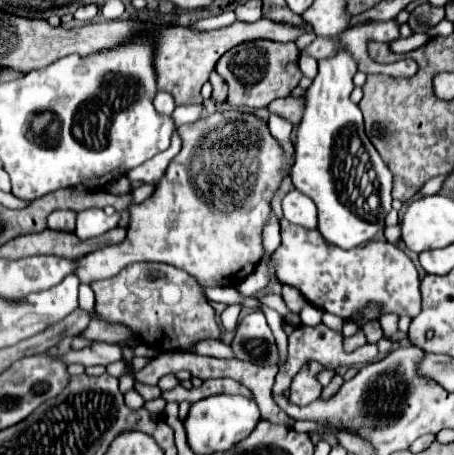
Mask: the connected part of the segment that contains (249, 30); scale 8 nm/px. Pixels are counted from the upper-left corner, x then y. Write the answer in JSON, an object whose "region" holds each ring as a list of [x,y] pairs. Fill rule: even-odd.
{"region":[[[259,19],[255,23],[235,21],[229,27],[207,31],[207,33],[193,33],[187,27],[161,27],[159,39],[157,39],[157,57],[155,57],[157,89],[167,91],[173,97],[175,105],[199,105],[203,101],[201,87],[209,81],[209,75],[215,69],[217,59],[225,51],[229,51],[233,45],[255,41],[255,39],[271,39],[271,41],[289,43],[289,41],[297,41],[297,37],[309,31],[313,31],[313,27],[305,21],[301,25],[289,25],[289,23],[277,23],[271,19]]]}

